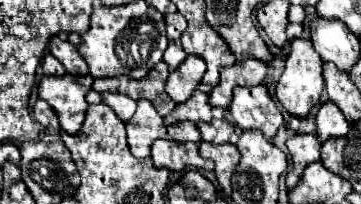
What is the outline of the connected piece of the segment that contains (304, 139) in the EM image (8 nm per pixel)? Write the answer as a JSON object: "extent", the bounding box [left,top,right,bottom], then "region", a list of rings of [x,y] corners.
{"extent":[287,134,321,188],"region":[[[293,134],[287,140],[287,148],[289,148],[289,154],[293,158],[293,168],[287,174],[287,186],[293,188],[299,182],[303,168],[311,162],[321,160],[321,152],[319,152],[321,144],[319,144],[317,136],[313,134]]]}

